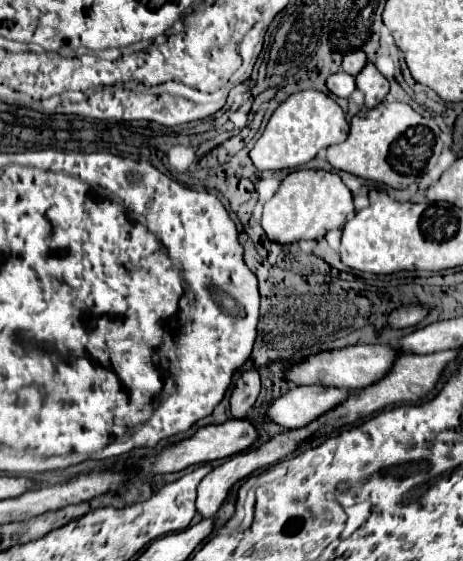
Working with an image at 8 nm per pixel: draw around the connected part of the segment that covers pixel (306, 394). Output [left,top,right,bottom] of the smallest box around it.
[267,385,351,429]

